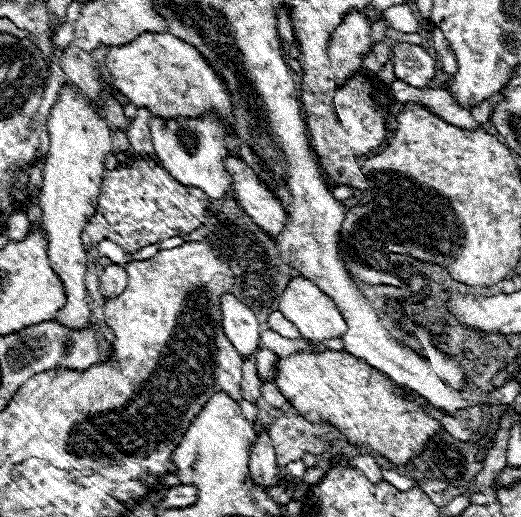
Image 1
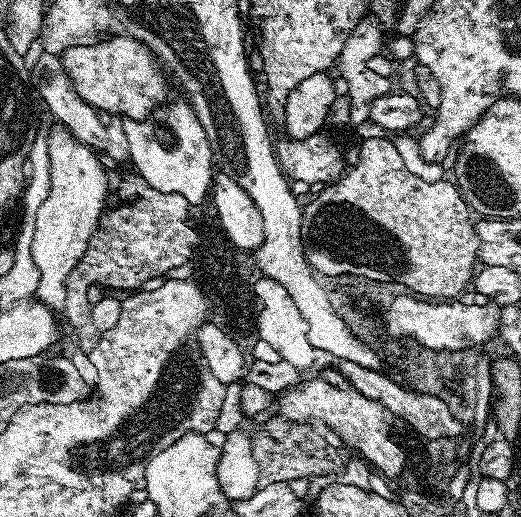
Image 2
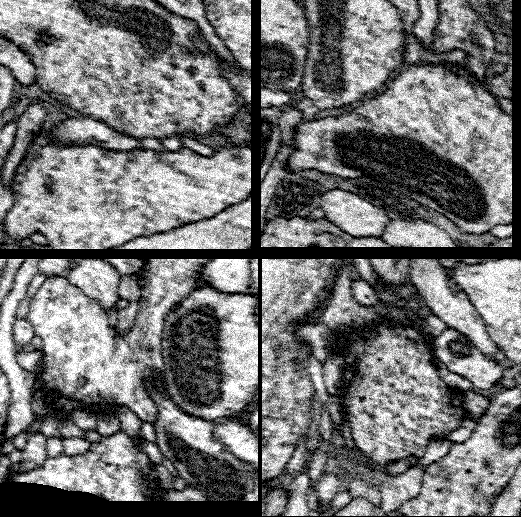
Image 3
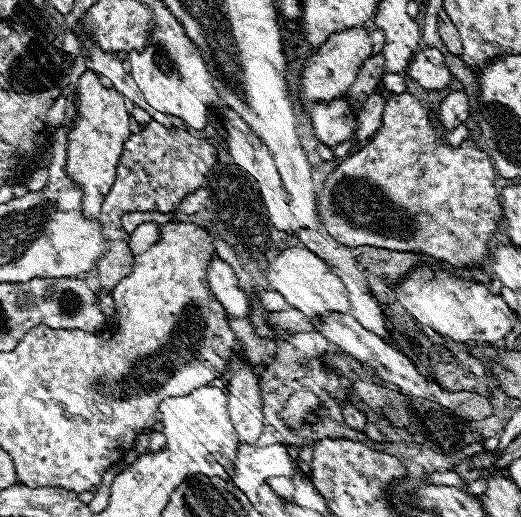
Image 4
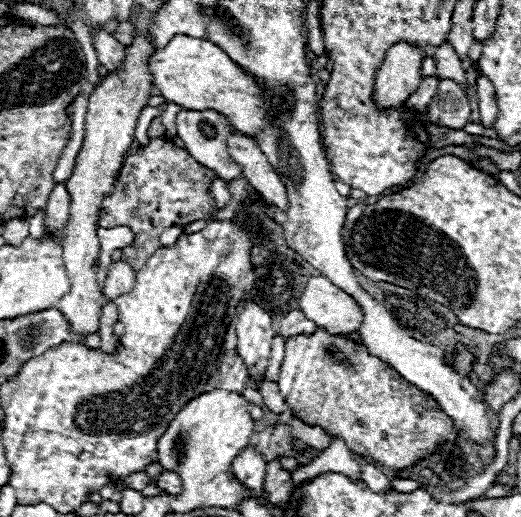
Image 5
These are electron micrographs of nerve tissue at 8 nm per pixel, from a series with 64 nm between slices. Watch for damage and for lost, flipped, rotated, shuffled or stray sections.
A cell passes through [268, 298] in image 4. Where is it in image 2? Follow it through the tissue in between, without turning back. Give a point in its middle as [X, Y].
[261, 351]

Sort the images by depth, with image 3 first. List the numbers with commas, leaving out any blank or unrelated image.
3, 5, 1, 2, 4

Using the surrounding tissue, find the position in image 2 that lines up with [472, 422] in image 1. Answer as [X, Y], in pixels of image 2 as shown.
[445, 458]

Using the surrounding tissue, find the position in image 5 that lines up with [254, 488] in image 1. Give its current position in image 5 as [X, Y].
[236, 482]

